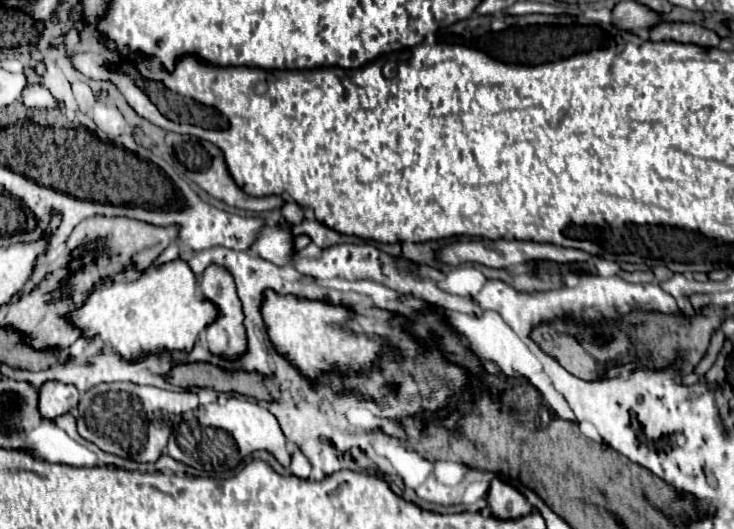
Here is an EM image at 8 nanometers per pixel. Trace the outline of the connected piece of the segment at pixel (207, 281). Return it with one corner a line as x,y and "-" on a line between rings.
211,265
199,281
199,295
203,295
203,299
211,299
211,303
215,303
215,307
219,307
219,319
215,319
215,323
209,323
207,331
203,331
203,335
201,335
203,343
211,349
211,353
225,355
227,359
235,359
237,355
241,355
247,349
247,341
245,341
245,329
243,329
241,301
235,293
233,277
225,269

